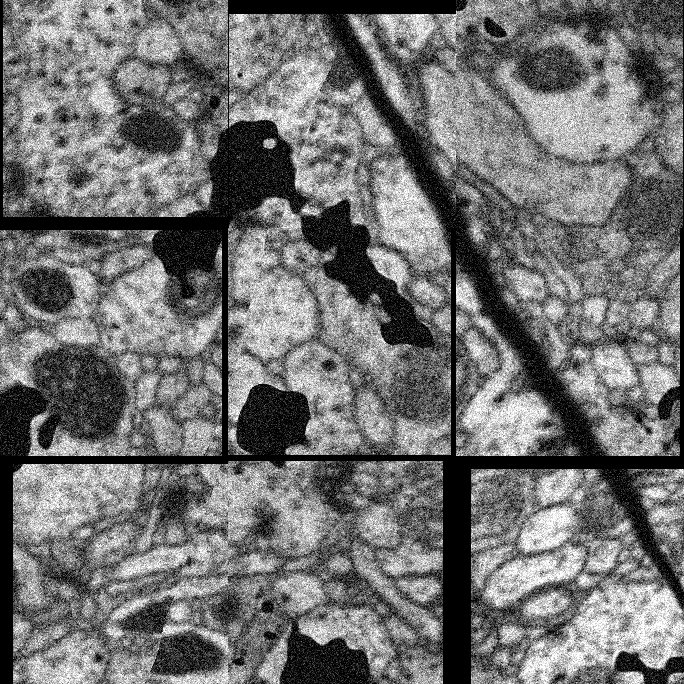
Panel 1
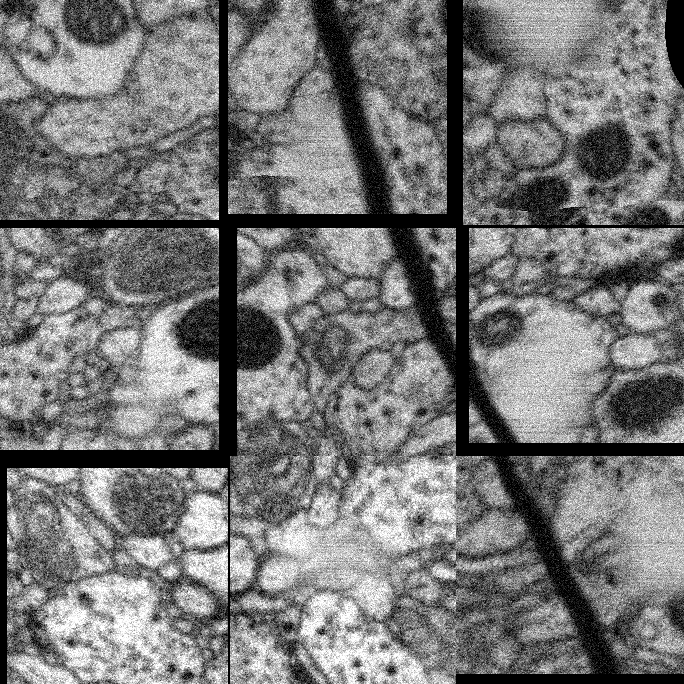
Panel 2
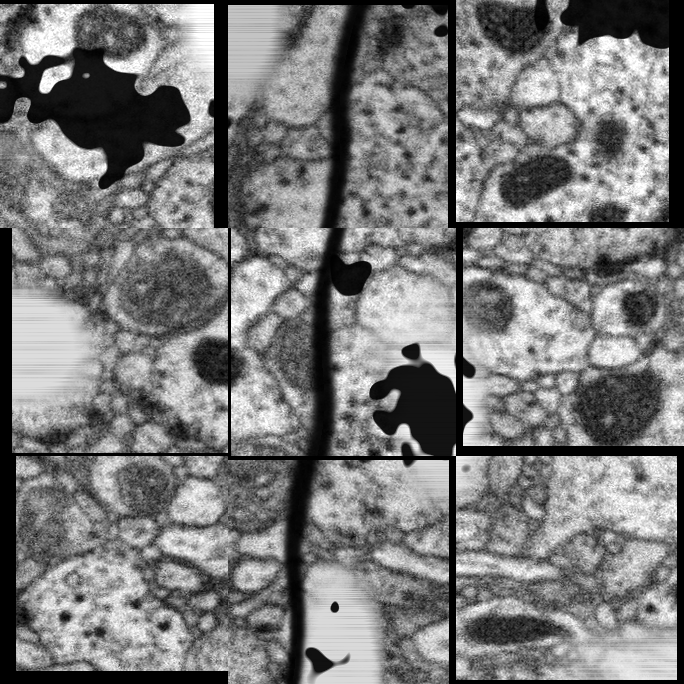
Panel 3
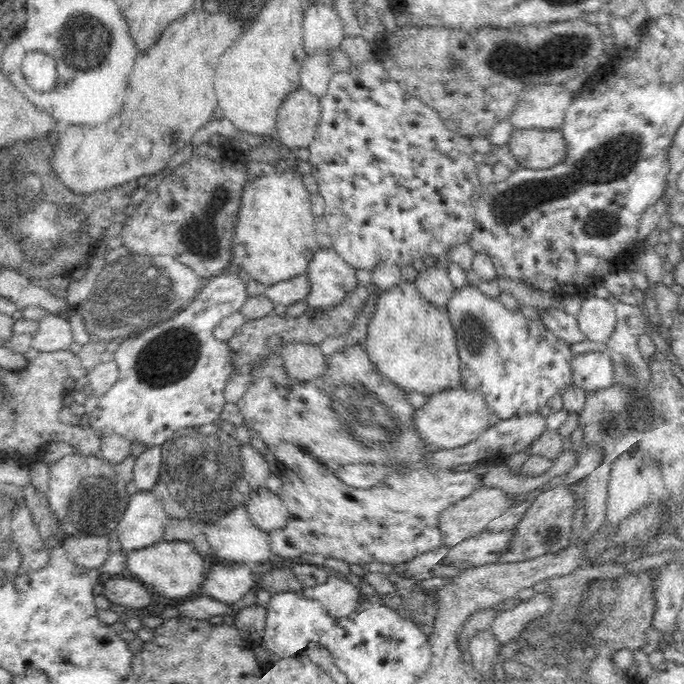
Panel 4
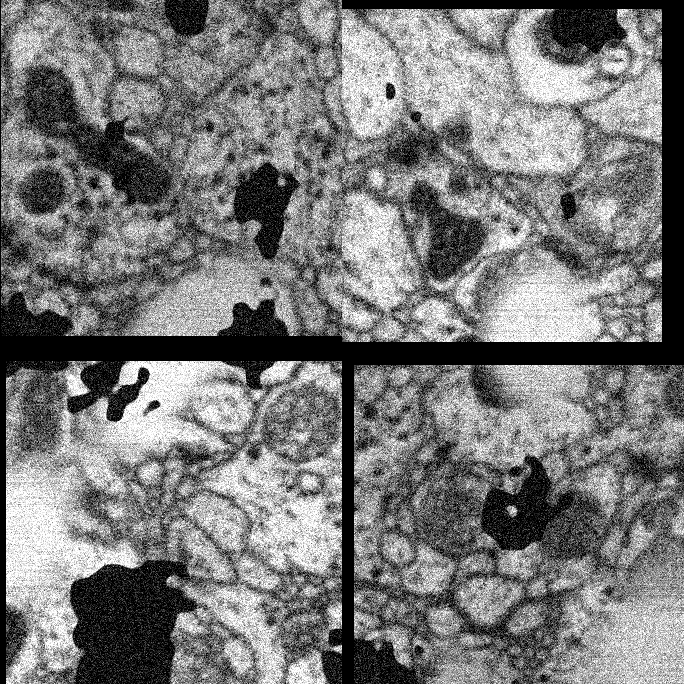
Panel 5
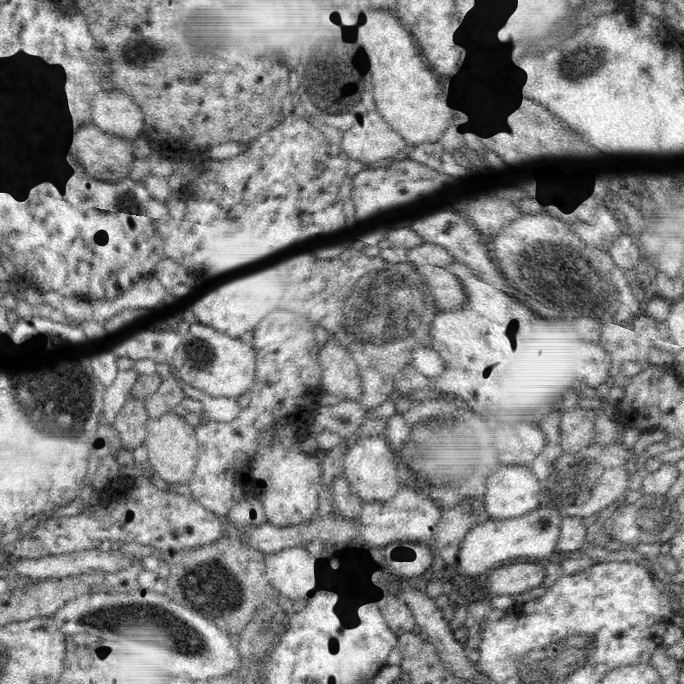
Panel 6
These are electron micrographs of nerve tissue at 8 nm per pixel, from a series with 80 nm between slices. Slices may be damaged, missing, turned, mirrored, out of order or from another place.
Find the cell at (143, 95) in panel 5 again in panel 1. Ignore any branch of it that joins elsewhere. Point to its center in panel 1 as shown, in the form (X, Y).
(142, 83)

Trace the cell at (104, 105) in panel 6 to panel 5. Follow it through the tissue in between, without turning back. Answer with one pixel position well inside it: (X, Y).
(139, 53)

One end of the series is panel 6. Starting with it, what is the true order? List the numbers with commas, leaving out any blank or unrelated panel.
6, 1, 3, 2, 4, 5

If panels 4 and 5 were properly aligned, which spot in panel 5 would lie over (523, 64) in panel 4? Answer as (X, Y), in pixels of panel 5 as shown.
(153, 14)

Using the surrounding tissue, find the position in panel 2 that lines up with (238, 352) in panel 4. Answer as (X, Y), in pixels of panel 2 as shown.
(322, 346)

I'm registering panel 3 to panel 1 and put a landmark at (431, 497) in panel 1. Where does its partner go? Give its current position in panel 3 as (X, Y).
(271, 473)

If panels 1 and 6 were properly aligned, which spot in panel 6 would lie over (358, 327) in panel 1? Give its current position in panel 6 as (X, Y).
(311, 284)

